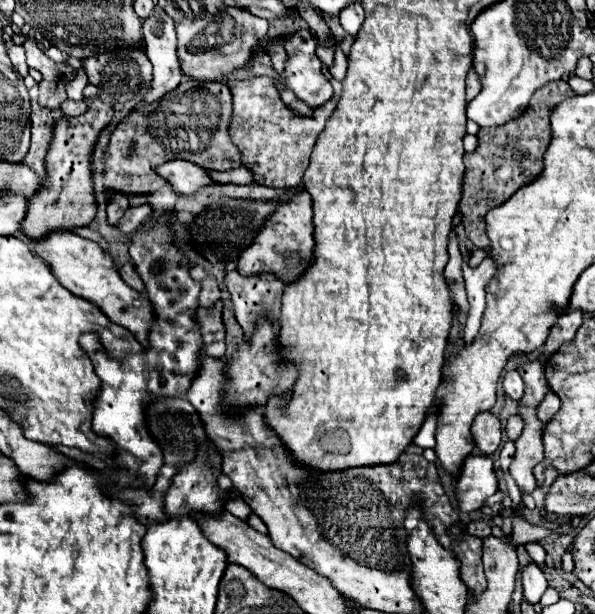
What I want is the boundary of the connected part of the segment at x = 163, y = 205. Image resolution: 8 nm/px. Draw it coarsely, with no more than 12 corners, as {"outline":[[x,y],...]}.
{"outline":[[166,188],[146,196],[158,212],[174,210],[178,194]]}

